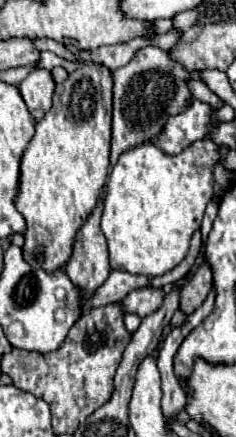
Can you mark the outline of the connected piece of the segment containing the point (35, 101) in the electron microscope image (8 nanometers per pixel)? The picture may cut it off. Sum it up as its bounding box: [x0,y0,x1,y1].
[19,70,55,120]

